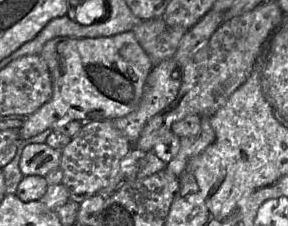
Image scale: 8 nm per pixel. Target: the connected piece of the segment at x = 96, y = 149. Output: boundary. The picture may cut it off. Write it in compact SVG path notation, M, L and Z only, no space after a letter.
M92 120L83 123L79 132L61 150L62 183L68 190L69 199L81 203L97 194L117 173L121 160L127 156L132 146L129 140L114 126L112 120Z

